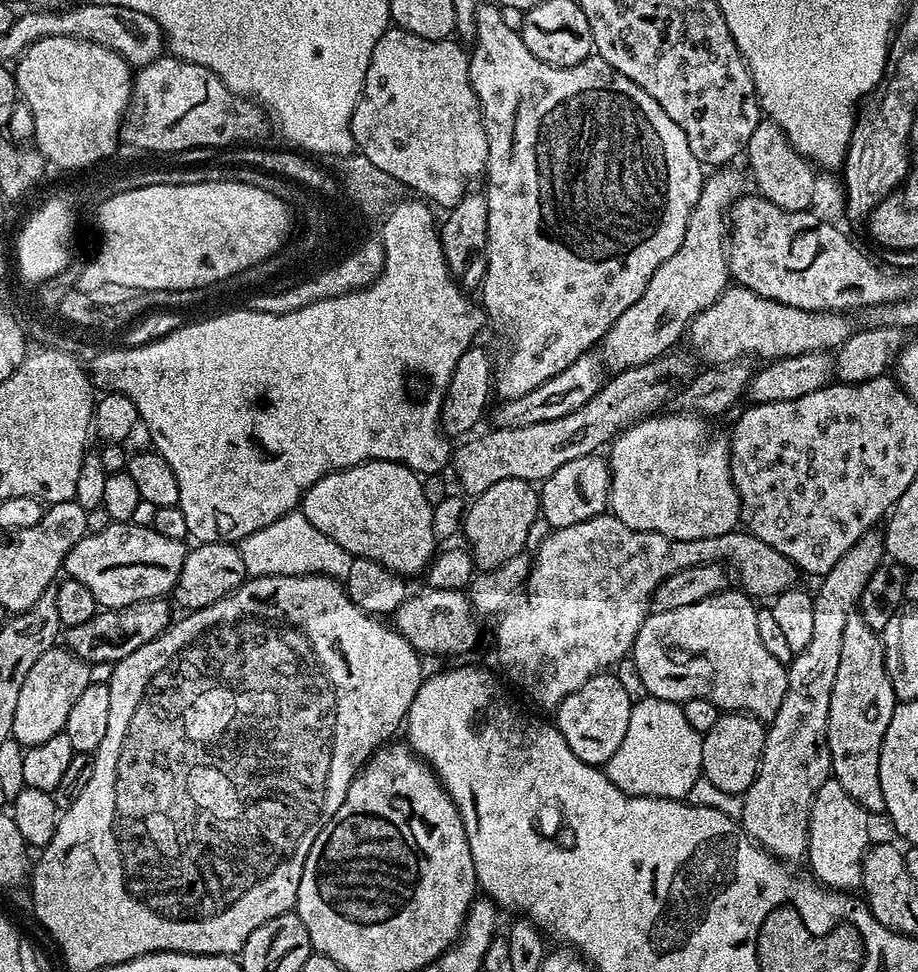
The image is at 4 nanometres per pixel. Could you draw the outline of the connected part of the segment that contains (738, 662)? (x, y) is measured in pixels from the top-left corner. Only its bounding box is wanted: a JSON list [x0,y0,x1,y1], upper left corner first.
[630,590,788,722]

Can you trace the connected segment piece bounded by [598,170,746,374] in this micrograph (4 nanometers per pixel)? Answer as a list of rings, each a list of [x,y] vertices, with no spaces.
[[[716,170],[705,179],[702,190],[698,194],[698,202],[690,214],[690,222],[686,222],[686,238],[658,270],[654,270],[654,278],[646,282],[646,290],[642,290],[642,298],[630,306],[630,310],[622,313],[622,318],[610,326],[598,345],[598,355],[609,373],[615,374],[642,366],[651,360],[657,360],[665,352],[671,352],[676,344],[687,333],[689,324],[699,312],[706,310],[723,294],[730,284],[728,270],[728,253],[726,237],[730,232],[730,224],[726,213],[732,205],[745,195],[746,188],[740,176],[732,170]]]

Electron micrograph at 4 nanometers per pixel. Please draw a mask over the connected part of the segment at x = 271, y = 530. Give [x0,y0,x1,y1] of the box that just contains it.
[239,511,353,582]

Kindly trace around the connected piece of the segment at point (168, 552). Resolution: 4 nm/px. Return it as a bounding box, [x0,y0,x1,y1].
[63,522,189,610]

